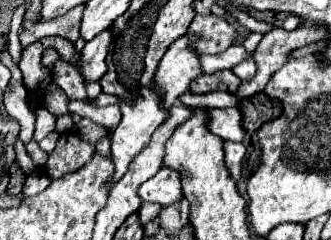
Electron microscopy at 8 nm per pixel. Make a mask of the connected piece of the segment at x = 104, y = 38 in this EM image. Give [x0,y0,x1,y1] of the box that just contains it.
[82,29,112,79]

